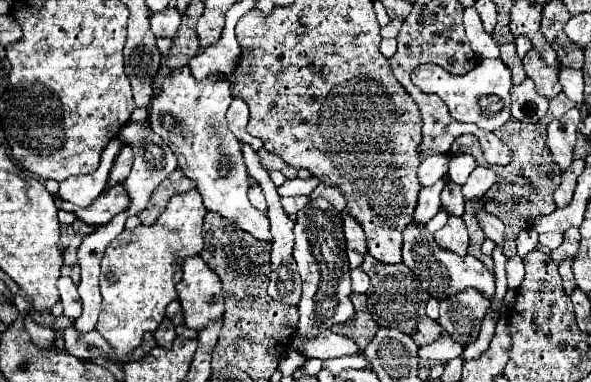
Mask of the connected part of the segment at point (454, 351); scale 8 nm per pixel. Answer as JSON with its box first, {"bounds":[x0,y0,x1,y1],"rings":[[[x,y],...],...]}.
{"bounds":[419,335,463,363],"rings":[[[441,335],[435,343],[426,345],[419,349],[419,357],[423,361],[431,361],[431,363],[447,363],[453,357],[459,357],[463,353],[463,347],[459,343],[453,343],[453,339],[449,339],[449,335]]]}

